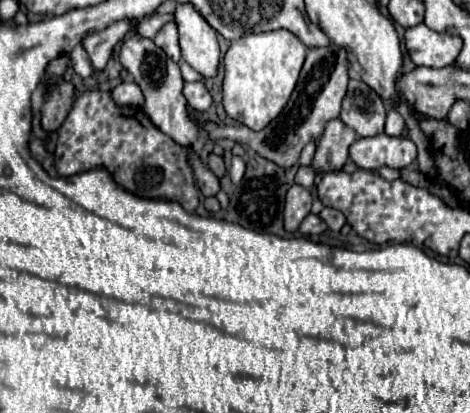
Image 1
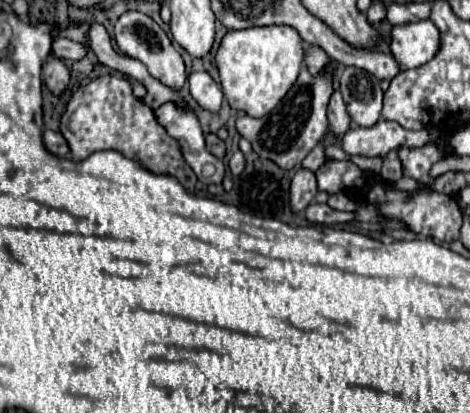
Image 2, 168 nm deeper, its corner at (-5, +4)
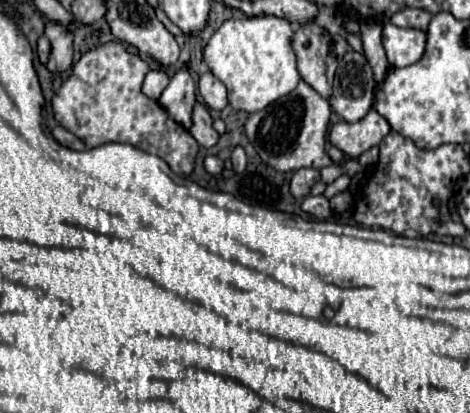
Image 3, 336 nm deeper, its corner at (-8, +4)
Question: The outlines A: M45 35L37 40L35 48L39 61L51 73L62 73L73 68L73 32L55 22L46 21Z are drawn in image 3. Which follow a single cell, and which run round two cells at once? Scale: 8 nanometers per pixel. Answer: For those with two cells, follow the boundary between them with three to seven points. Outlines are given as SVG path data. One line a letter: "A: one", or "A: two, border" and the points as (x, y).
A: two, border (45, 34), (51, 45), (46, 64)

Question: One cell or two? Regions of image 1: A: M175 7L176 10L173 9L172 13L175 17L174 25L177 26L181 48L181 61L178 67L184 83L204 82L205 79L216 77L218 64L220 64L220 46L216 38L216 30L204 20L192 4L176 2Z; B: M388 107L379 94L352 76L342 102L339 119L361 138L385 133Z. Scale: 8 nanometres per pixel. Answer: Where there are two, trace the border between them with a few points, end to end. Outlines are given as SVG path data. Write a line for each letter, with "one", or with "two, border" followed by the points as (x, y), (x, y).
A: two, border (181, 59), (184, 59), (191, 65), (204, 79)
B: one

